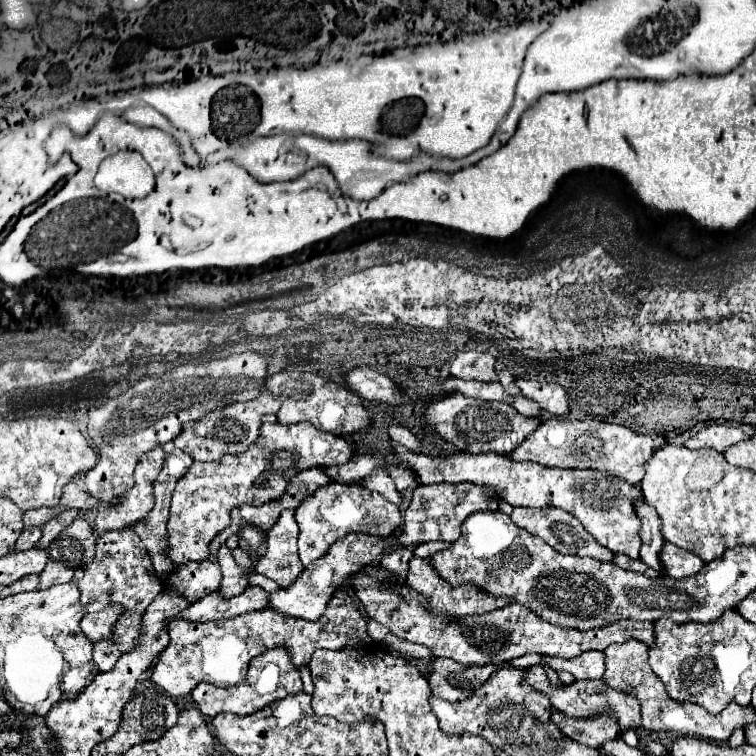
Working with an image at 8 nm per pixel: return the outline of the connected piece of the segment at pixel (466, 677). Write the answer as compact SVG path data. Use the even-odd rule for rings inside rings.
M436 659L428 665L428 681L432 693L446 701L464 701L476 693L486 679L496 671L492 665L460 665L450 659Z

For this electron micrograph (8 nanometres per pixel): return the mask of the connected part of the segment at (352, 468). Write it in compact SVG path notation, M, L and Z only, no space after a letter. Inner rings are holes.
M354 455L346 465L342 467L322 467L322 471L338 483L350 483L350 485L360 485L362 479L366 479L374 467L378 467L378 459L372 455Z

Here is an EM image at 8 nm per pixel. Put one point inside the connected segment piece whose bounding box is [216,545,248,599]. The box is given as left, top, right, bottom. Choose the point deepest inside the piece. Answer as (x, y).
(234, 581)

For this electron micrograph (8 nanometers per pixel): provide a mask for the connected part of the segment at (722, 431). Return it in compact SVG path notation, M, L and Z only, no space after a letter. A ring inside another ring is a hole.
M710 425L710 427L700 429L684 445L690 447L690 449L710 447L710 449L716 449L716 451L724 453L730 445L736 445L736 443L740 443L744 439L746 439L746 435L738 427L730 427L730 425Z

